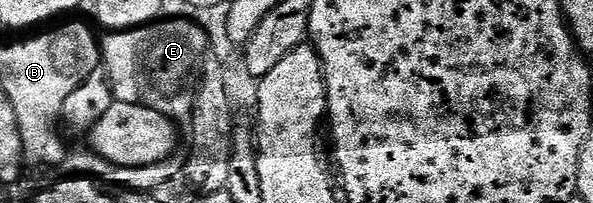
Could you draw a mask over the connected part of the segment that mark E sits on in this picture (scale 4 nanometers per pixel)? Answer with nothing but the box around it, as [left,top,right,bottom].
[101,19,209,122]

